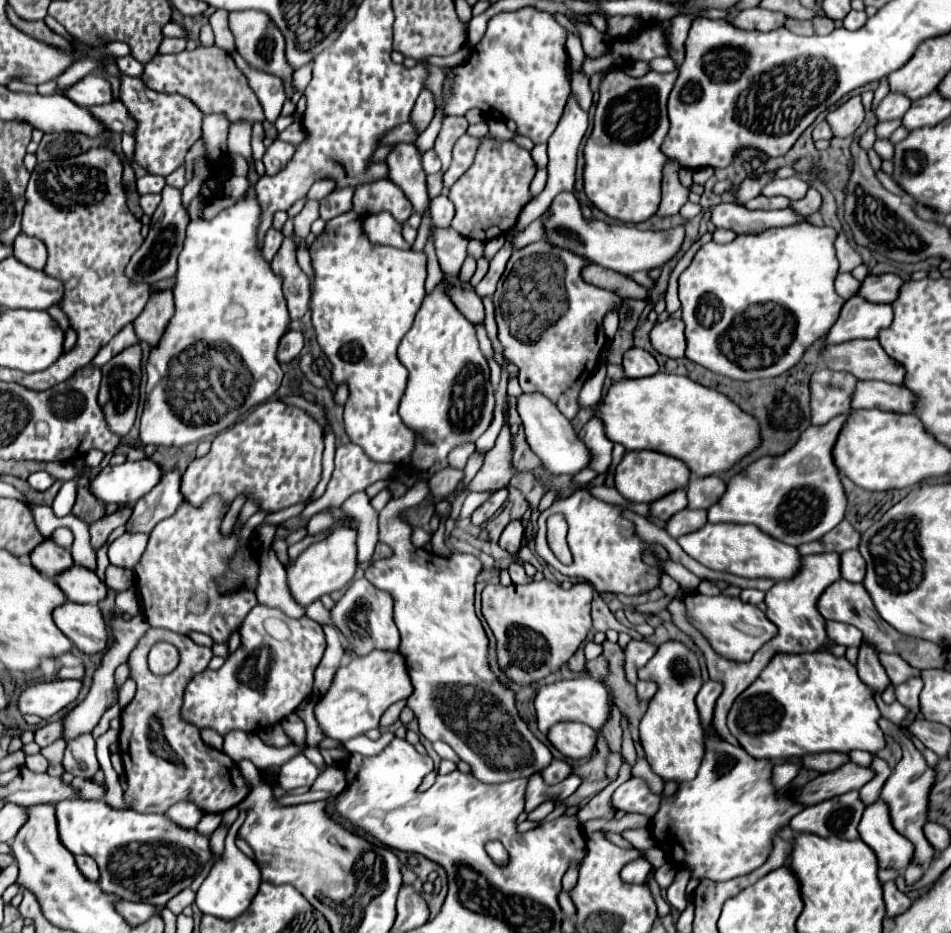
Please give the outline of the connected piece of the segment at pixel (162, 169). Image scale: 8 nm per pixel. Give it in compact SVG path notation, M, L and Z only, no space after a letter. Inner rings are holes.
M109 64L103 68L109 74L115 74L121 78L121 96L119 100L131 108L131 116L135 118L135 152L133 152L133 162L145 168L149 174L159 174L159 176L169 176L175 172L183 160L189 148L203 136L201 132L201 120L203 112L185 96L181 94L159 94L155 90L149 90L139 78L131 78L121 74L115 64Z

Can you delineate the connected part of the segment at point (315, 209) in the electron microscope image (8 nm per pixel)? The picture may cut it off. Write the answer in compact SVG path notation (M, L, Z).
M309 200L305 204L305 208L293 218L293 222L295 222L295 236L307 238L309 236L309 228L311 228L311 224L317 218L319 218L319 202L317 200Z

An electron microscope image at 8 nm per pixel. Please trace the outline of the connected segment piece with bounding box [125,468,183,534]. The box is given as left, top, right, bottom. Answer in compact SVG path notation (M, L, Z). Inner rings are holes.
M177 468L165 472L159 484L155 484L155 488L151 488L139 502L133 504L131 520L127 520L125 524L125 532L151 534L151 530L161 520L169 518L183 502L179 484L181 484L181 474Z

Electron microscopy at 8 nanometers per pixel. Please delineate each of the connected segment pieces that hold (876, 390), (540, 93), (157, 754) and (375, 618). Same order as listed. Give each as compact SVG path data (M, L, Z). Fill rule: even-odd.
M857 382L855 396L851 398L851 408L879 408L889 412L907 414L913 410L915 396L905 386L895 386L887 382Z
M521 8L515 12L501 12L489 20L485 36L473 48L467 64L453 68L439 68L433 64L425 64L427 78L423 88L427 88L435 96L435 108L443 108L443 116L463 116L469 108L479 108L485 116L497 120L515 120L517 132L521 136L529 136L535 144L547 142L555 132L557 122L563 114L567 98L571 94L571 86L567 80L567 30L547 12L529 12L529 8ZM447 74L451 74L449 96L445 96L443 84Z
M149 628L135 646L135 652L131 652L129 666L131 678L137 682L137 694L121 712L119 732L119 752L127 778L125 802L131 810L141 814L165 814L175 802L189 800L205 814L221 814L249 796L251 784L237 764L225 752L207 746L201 740L199 730L181 718L185 686L197 672L207 668L211 658L211 648L195 644L185 634L161 628ZM157 642L169 642L179 650L181 660L175 672L155 676L149 670L147 654Z
M367 578L355 580L347 594L331 610L331 618L337 630L347 638L347 644L355 650L357 656L365 656L373 650L397 650L399 648L399 630L393 622L393 598L391 594L369 584Z

